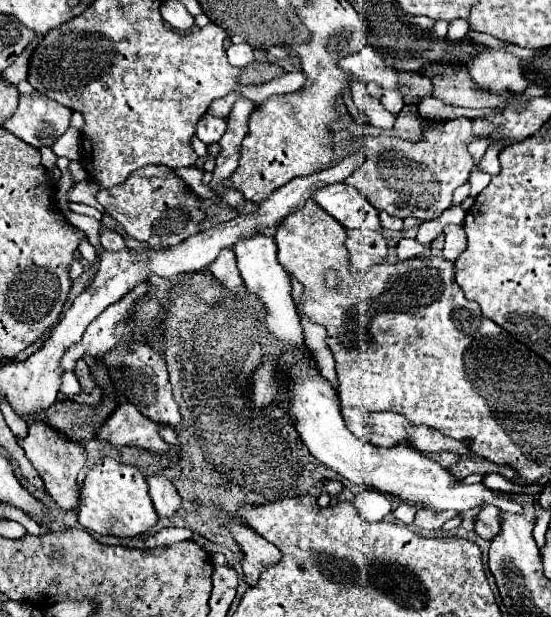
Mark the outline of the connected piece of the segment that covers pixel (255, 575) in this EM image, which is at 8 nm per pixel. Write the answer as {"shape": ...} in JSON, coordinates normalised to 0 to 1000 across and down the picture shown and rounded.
{"shape":[[[423,851],[419,867],[437,883],[445,903],[441,903],[441,925],[445,942],[452,948],[463,948],[477,929],[477,922],[503,916],[514,903],[499,883],[492,883],[481,870],[470,870],[456,854],[445,851]]]}

